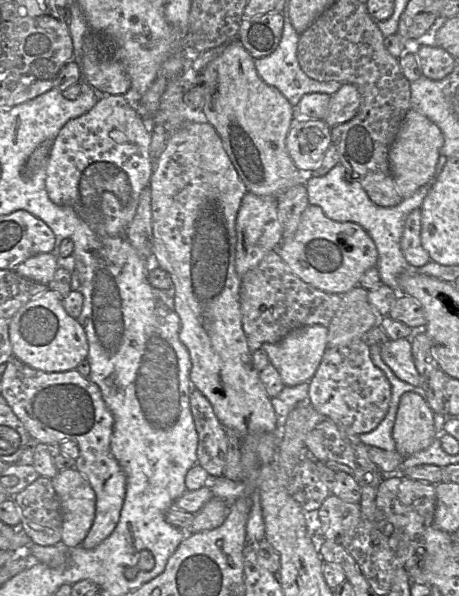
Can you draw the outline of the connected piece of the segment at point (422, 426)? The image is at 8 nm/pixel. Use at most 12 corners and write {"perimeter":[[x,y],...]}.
{"perimeter":[[415,392],[402,395],[393,427],[405,458],[437,438],[434,412]]}

